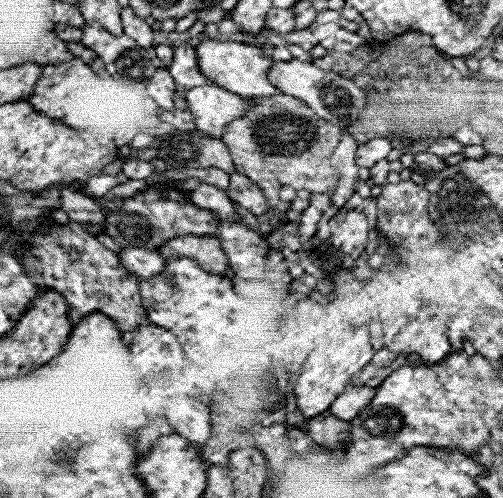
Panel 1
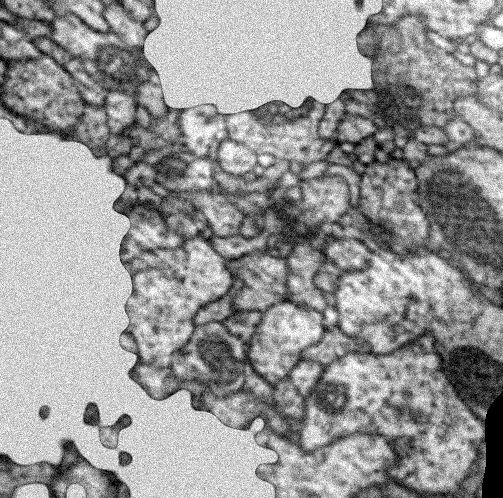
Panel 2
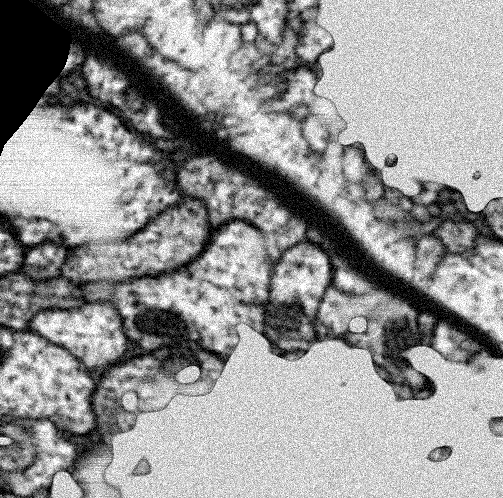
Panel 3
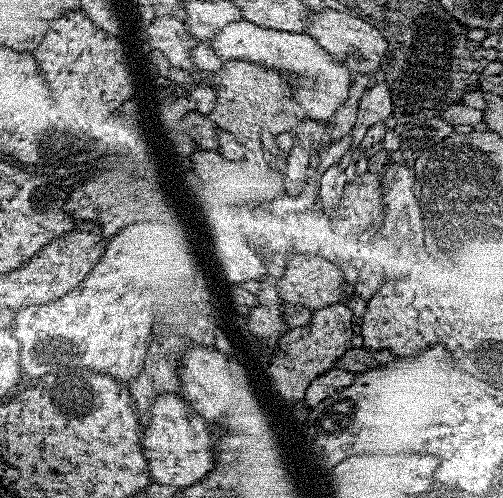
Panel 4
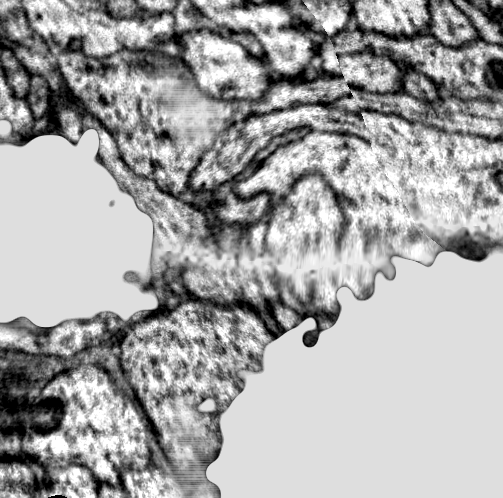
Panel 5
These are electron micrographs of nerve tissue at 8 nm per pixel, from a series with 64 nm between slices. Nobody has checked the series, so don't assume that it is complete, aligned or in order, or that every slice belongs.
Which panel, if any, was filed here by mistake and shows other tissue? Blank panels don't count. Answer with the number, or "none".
5

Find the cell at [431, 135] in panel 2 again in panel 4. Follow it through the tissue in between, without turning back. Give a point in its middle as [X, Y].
[458, 115]

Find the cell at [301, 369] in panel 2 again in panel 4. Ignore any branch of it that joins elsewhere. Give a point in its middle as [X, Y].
[333, 382]

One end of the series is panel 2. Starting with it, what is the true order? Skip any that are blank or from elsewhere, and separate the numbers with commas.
2, 1, 3, 4

